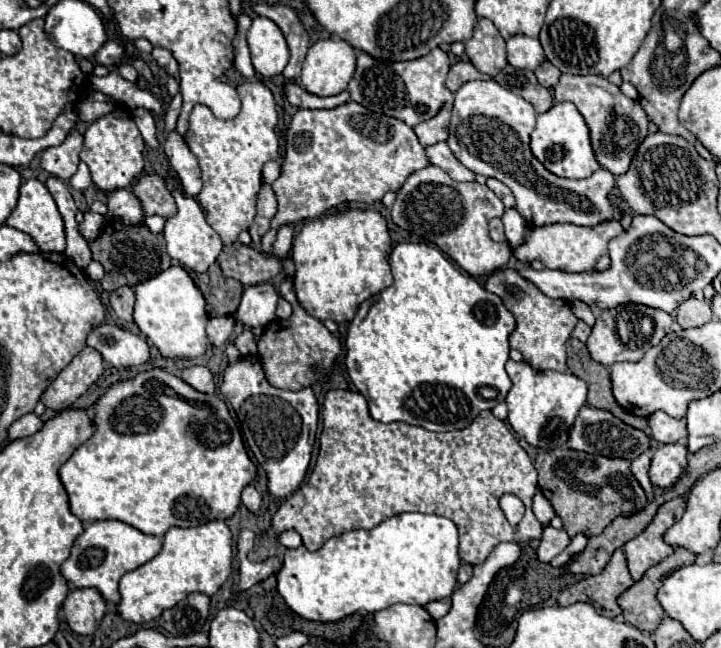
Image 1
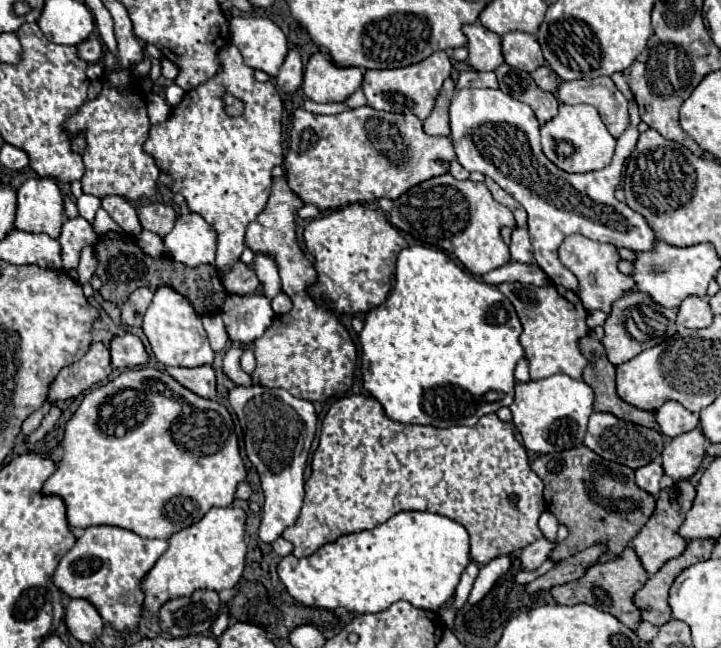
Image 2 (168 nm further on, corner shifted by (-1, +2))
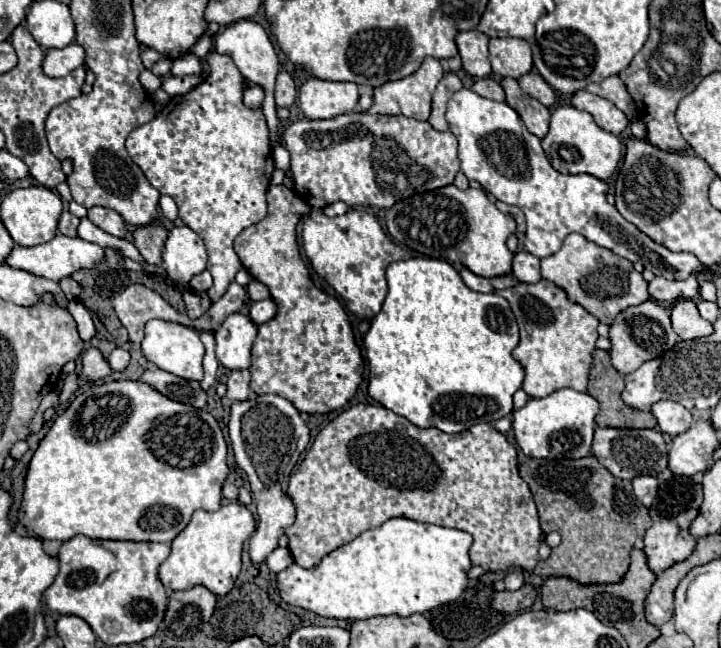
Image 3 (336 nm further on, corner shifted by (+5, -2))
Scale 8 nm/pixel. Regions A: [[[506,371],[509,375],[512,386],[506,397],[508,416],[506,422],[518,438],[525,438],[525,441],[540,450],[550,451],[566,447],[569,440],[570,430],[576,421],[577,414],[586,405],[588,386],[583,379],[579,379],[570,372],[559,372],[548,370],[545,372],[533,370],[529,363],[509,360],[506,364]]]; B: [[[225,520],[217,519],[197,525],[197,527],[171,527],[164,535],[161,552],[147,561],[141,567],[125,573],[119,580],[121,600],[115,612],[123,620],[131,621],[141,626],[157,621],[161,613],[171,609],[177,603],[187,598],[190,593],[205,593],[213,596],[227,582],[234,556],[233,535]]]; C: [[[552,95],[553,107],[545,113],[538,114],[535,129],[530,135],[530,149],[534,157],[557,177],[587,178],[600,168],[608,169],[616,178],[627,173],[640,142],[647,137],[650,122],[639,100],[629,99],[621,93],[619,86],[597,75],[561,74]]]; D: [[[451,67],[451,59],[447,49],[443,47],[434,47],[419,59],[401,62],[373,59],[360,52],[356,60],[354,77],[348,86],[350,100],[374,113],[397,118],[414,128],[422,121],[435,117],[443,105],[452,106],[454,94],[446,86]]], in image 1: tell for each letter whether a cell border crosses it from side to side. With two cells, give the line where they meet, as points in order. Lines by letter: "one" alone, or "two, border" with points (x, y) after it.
A: one
B: one
C: two, border (554, 102), (569, 101), (574, 105), (586, 122), (591, 146), (595, 158), (601, 167)
D: one

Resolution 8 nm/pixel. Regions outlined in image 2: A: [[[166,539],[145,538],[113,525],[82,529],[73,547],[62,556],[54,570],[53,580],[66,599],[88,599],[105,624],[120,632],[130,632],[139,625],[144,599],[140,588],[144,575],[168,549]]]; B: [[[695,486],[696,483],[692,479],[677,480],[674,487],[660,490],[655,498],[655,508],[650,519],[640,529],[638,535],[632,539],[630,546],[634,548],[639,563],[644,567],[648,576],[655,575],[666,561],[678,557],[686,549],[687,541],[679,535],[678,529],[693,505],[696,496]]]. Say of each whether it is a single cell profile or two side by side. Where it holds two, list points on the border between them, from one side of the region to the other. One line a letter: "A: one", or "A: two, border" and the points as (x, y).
A: one
B: one

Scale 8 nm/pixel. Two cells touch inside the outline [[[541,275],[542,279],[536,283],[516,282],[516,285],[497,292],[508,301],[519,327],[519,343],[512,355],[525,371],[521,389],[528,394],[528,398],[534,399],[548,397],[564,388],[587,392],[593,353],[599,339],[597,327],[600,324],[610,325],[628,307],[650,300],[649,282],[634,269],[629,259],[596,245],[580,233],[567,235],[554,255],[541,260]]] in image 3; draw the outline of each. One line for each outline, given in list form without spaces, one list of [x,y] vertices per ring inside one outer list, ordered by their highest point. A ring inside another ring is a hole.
[[[580,233],[567,235],[554,255],[541,260],[541,275],[560,287],[571,303],[581,305],[605,325],[610,325],[628,307],[641,305],[651,299],[649,282],[634,269],[629,259],[596,245]]]
[[[544,278],[533,284],[516,282],[516,285],[499,289],[497,295],[508,301],[519,327],[519,343],[512,355],[525,371],[521,389],[528,394],[528,398],[548,397],[554,391],[564,388],[587,392],[593,353],[596,349],[596,341],[599,339],[597,327],[601,324],[600,320],[588,313],[581,305],[571,303],[560,287]]]

